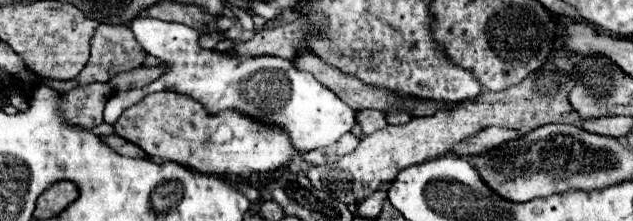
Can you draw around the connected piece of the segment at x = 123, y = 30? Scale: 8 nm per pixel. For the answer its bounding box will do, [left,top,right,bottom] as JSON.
[18,24,147,94]

